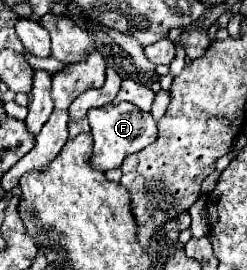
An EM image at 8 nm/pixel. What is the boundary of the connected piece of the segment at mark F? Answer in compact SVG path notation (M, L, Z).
M118 103L118 105L104 105L100 109L90 109L88 123L92 129L92 139L94 139L92 165L100 171L118 169L126 155L142 151L146 145L150 145L158 137L156 121L152 119L152 115L140 111L132 103Z

